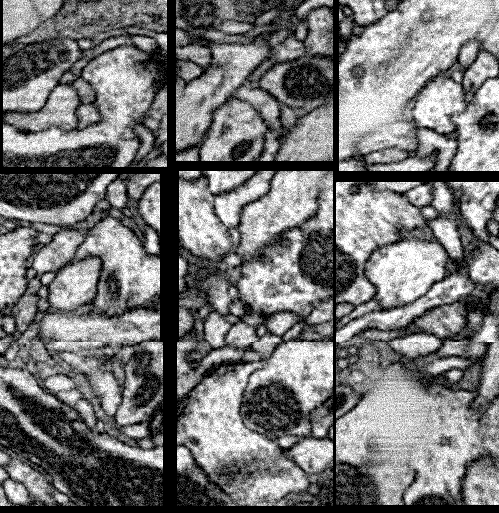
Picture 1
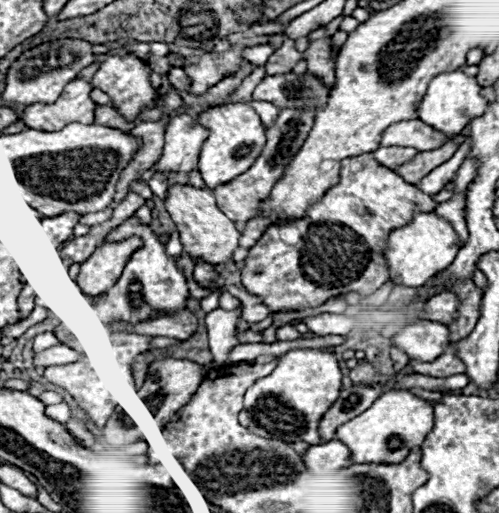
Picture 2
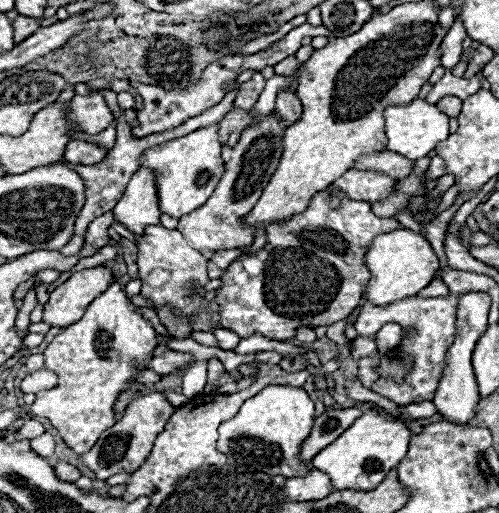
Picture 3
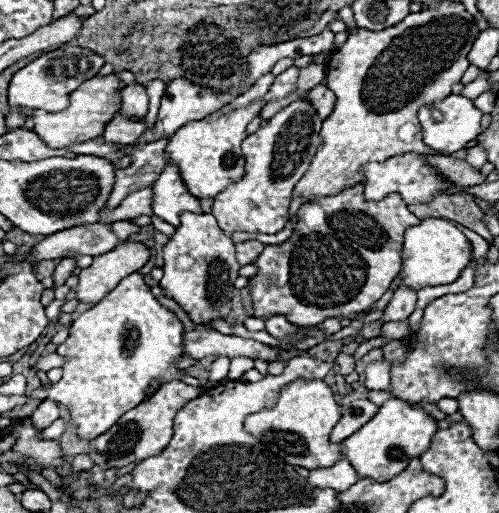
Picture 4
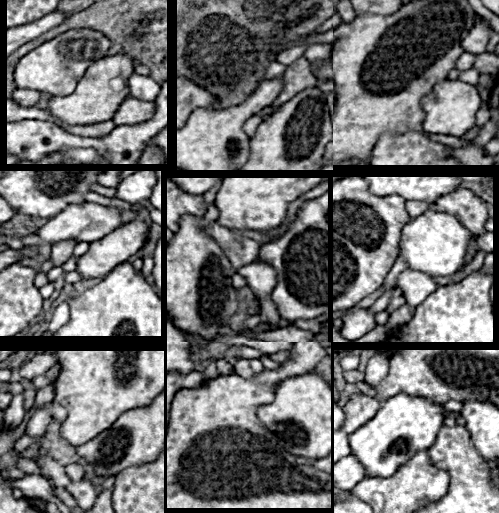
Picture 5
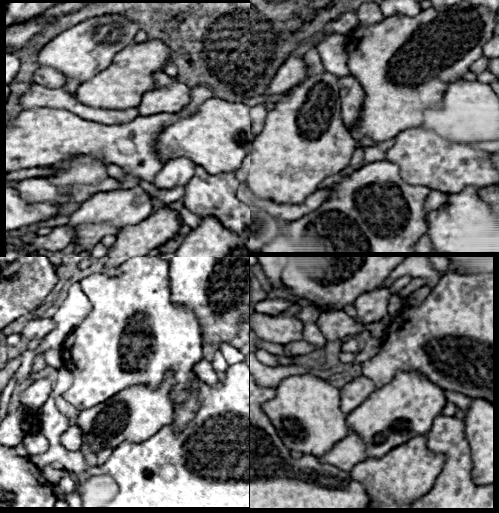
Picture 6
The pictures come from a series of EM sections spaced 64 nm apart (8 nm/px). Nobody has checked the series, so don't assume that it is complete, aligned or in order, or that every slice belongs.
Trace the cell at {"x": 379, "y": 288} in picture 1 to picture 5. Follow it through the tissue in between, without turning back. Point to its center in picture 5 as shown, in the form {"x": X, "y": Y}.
{"x": 437, "y": 244}

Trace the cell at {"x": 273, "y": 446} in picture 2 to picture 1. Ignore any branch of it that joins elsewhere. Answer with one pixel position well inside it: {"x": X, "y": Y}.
{"x": 251, "y": 468}

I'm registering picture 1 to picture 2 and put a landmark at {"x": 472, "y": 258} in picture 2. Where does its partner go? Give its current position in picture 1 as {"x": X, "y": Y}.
{"x": 467, "y": 272}

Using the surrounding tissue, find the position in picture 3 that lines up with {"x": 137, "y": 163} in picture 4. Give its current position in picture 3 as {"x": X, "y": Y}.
{"x": 107, "y": 183}

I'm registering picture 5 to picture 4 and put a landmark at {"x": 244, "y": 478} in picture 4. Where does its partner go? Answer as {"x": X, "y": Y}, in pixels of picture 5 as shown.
{"x": 241, "y": 463}

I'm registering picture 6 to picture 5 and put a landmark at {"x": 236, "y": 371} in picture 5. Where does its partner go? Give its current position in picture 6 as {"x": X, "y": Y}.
{"x": 242, "y": 357}

